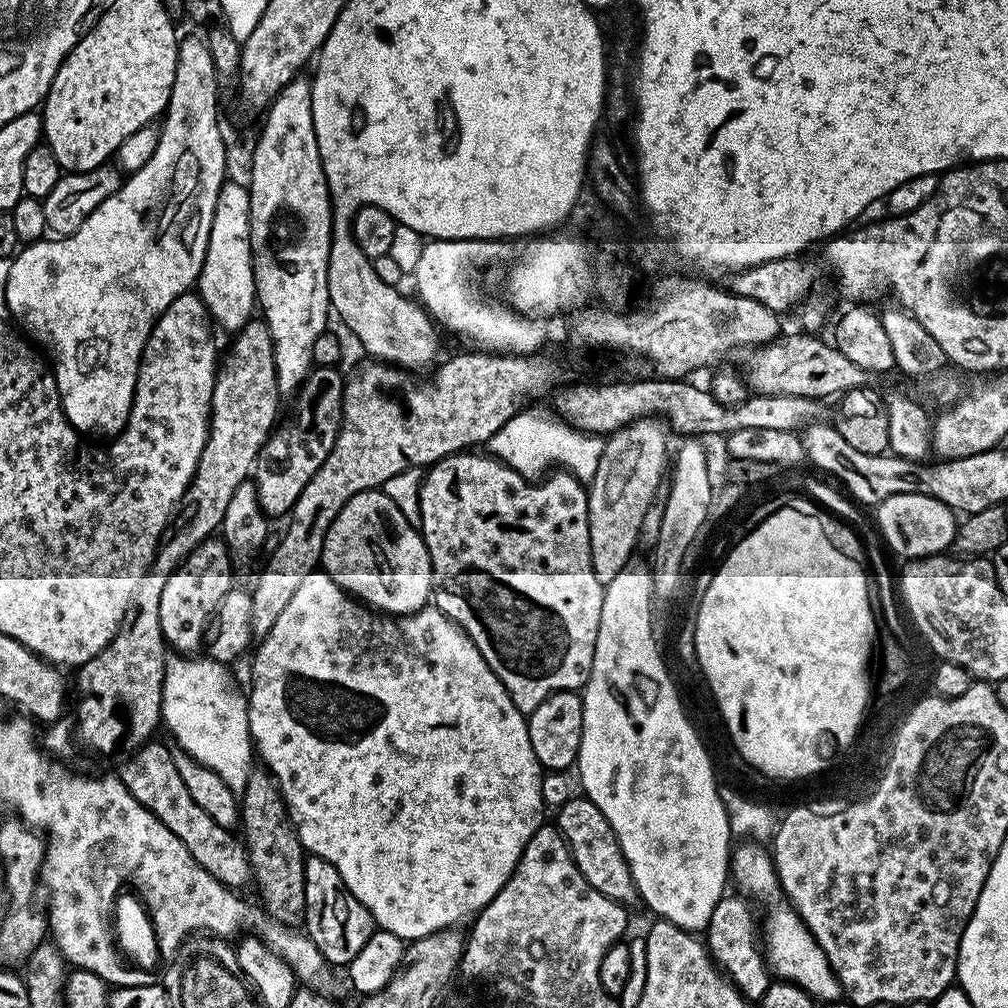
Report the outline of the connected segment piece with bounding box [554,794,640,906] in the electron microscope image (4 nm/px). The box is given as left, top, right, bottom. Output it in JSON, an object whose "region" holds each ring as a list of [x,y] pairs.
{"region":[[[577,794],[573,800],[561,806],[554,824],[568,843],[572,861],[578,866],[582,878],[586,878],[586,882],[590,882],[598,894],[606,894],[606,898],[625,906],[635,905],[639,901],[640,895],[634,886],[630,866],[622,854],[622,846],[618,846],[618,838],[610,822],[606,822],[606,814],[602,814],[597,804],[585,795]]]}

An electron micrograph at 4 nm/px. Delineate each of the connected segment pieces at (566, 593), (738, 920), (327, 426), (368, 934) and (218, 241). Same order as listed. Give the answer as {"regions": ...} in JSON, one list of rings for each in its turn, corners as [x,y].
{"regions":[[[[472,450],[458,452],[454,456],[447,456],[445,460],[439,460],[437,464],[431,465],[431,467],[423,473],[423,480],[420,486],[420,519],[418,521],[418,529],[421,536],[424,537],[426,550],[429,551],[430,562],[432,563],[433,578],[431,599],[434,601],[435,607],[440,608],[442,614],[449,616],[449,618],[451,618],[453,622],[472,639],[474,646],[478,646],[478,650],[482,654],[482,658],[486,658],[490,670],[494,670],[494,674],[497,678],[504,683],[504,689],[510,694],[514,706],[518,706],[520,712],[527,714],[534,711],[547,696],[552,696],[555,692],[574,692],[583,689],[584,685],[588,683],[588,675],[590,674],[592,663],[594,662],[594,646],[596,645],[596,639],[598,638],[598,622],[602,622],[604,585],[598,582],[598,578],[595,577],[594,570],[591,566],[590,526],[587,525],[588,488],[577,480],[575,476],[572,476],[571,473],[565,470],[553,471],[547,478],[541,479],[539,482],[533,482],[520,476],[510,465],[504,464],[501,460],[497,460],[495,456],[489,454],[475,456],[476,454],[477,453]]],[[[724,895],[718,902],[718,906],[714,906],[714,914],[710,914],[710,922],[706,929],[706,947],[708,955],[712,957],[712,963],[728,977],[737,991],[748,1001],[759,1002],[766,994],[770,983],[770,969],[762,951],[762,928],[758,923],[758,916],[752,913],[753,905],[743,895],[735,895]]],[[[313,367],[304,383],[295,393],[296,413],[292,420],[281,423],[269,435],[268,441],[260,449],[254,465],[254,483],[260,509],[269,518],[287,517],[291,513],[294,502],[298,502],[298,494],[314,478],[314,474],[326,462],[330,450],[334,450],[334,442],[342,426],[342,402],[344,401],[345,377],[340,376],[339,367]]],[[[309,855],[304,865],[302,928],[333,966],[347,966],[354,954],[358,954],[358,950],[362,950],[362,946],[366,946],[372,937],[374,921],[370,910],[366,910],[366,906],[362,906],[350,890],[346,890],[338,870],[334,870],[326,858]]],[[[225,182],[220,187],[218,202],[214,206],[214,222],[208,239],[208,249],[204,265],[200,271],[198,281],[198,295],[208,307],[209,317],[217,320],[230,334],[236,334],[241,328],[248,325],[257,311],[258,301],[256,299],[256,275],[252,265],[252,247],[250,246],[250,194],[247,187],[242,183],[232,184]]]]}

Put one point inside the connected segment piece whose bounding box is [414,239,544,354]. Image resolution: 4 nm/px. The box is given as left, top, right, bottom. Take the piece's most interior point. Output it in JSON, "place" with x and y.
{"place":[447,277]}

